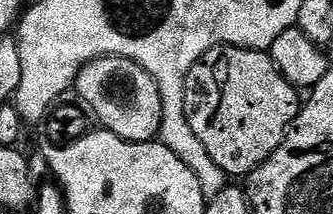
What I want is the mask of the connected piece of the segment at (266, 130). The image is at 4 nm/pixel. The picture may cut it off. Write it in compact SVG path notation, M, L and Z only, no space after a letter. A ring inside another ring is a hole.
M216 47L200 59L191 69L185 82L185 116L199 142L206 147L211 161L219 165L230 177L247 177L284 141L289 126L301 112L303 102L298 88L292 87L275 65L268 50L252 51L246 47Z

